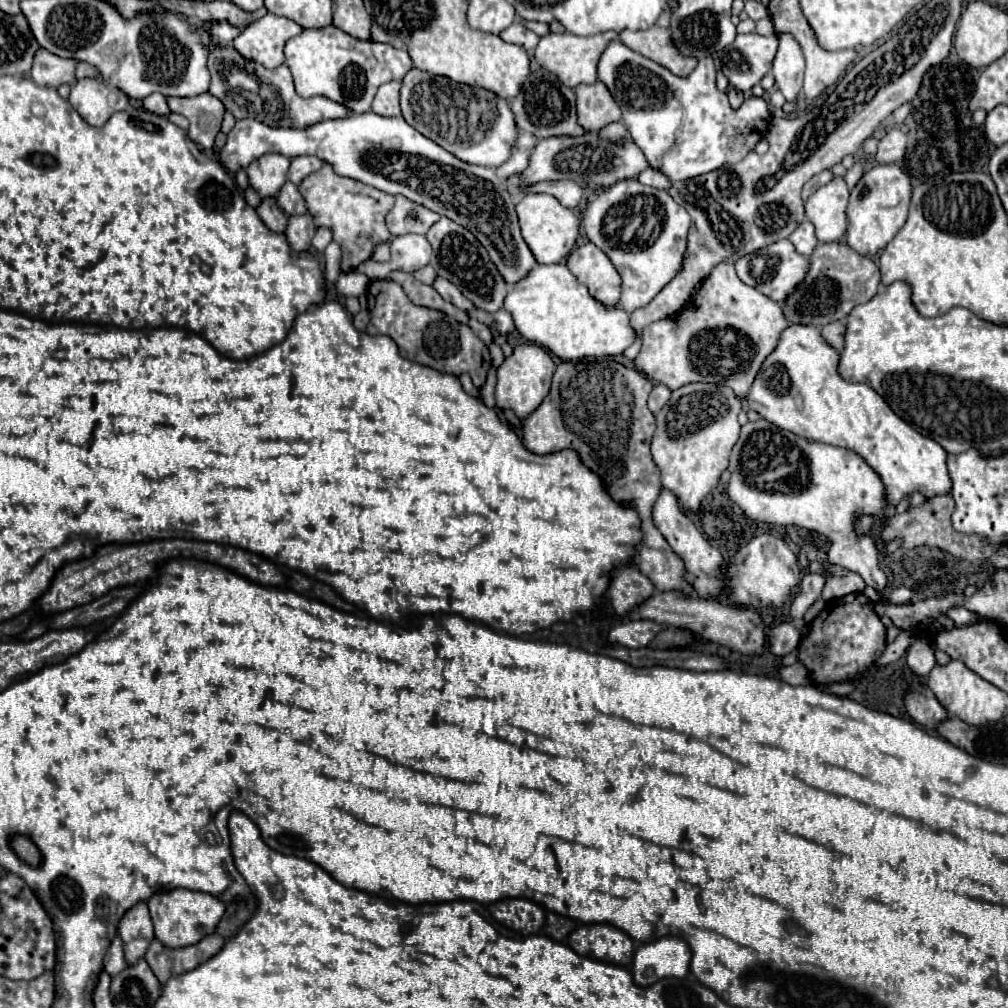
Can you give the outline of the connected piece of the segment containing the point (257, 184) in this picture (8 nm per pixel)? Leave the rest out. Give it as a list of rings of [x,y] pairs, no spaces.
[[[265,154],[247,166],[249,184],[259,192],[261,198],[275,196],[287,180],[287,170],[289,170],[287,156]]]

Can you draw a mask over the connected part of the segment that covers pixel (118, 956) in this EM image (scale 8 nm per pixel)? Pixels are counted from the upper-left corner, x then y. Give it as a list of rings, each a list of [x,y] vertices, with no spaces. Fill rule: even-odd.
[[[119,936],[113,940],[109,952],[105,954],[105,964],[103,964],[105,972],[109,972],[109,976],[117,976],[119,972],[123,972],[127,968],[125,964],[125,956],[123,956],[123,944],[119,940]]]

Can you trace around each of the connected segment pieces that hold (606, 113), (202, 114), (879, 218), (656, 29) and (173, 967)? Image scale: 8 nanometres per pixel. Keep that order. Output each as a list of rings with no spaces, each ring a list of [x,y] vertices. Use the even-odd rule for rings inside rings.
[[[599,80],[595,84],[579,84],[575,88],[577,94],[577,114],[579,124],[589,130],[597,132],[613,122],[621,120],[621,110],[617,108],[613,96]]]
[[[209,92],[193,98],[167,98],[167,104],[171,112],[183,114],[189,120],[189,138],[201,148],[211,150],[225,114],[223,104]]]
[[[875,164],[869,168],[857,186],[851,190],[847,206],[847,244],[859,254],[877,254],[887,246],[887,242],[899,232],[907,220],[907,208],[911,198],[911,180],[903,168],[897,164]]]
[[[663,12],[657,20],[657,24],[653,24],[653,28],[647,30],[623,30],[619,34],[619,40],[639,52],[641,56],[655,60],[657,64],[669,68],[673,74],[685,76],[693,70],[693,66],[697,64],[697,58],[683,58],[677,48],[671,46],[671,34],[669,34],[669,12]]]
[[[219,934],[205,936],[201,942],[179,950],[169,950],[157,940],[153,940],[145,954],[145,960],[149,962],[159,982],[165,984],[165,980],[169,980],[171,976],[179,976],[181,972],[189,972],[205,964],[205,960],[209,960],[209,956],[215,956],[223,946],[225,946],[225,938]]]

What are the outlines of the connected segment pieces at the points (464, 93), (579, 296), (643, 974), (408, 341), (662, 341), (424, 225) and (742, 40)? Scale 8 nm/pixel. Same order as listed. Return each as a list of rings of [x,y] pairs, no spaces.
[[[411,68],[403,78],[401,112],[415,130],[469,164],[499,168],[509,160],[509,152],[517,142],[519,128],[505,98],[485,88],[459,84],[445,76],[433,76],[419,68]]]
[[[549,264],[549,266],[537,266],[531,270],[507,296],[505,306],[507,312],[511,312],[517,330],[523,338],[529,342],[537,342],[539,346],[545,346],[553,354],[557,354],[561,360],[583,360],[583,358],[601,358],[601,356],[617,356],[623,354],[625,348],[633,344],[637,338],[637,332],[633,332],[633,326],[629,324],[629,314],[617,306],[617,308],[605,308],[599,300],[593,300],[589,296],[589,290],[585,284],[581,284],[565,264]]]
[[[675,936],[659,938],[637,948],[633,958],[633,978],[639,986],[651,986],[661,978],[683,978],[689,972],[691,950],[685,940]]]
[[[371,280],[369,292],[367,292],[367,304],[369,304],[369,314],[371,322],[367,326],[369,334],[387,334],[391,336],[399,350],[401,356],[425,366],[431,366],[439,372],[449,372],[449,374],[461,374],[469,372],[475,388],[485,384],[487,372],[491,368],[491,356],[487,346],[479,340],[479,336],[465,324],[459,324],[453,318],[447,318],[447,314],[431,310],[431,308],[421,308],[413,304],[407,296],[401,284],[393,280]]]
[[[723,262],[705,278],[699,294],[691,300],[691,304],[673,318],[657,320],[645,328],[641,336],[641,352],[635,358],[635,366],[653,382],[665,384],[671,390],[677,390],[691,382],[715,382],[725,384],[735,390],[737,396],[745,398],[749,394],[749,388],[763,364],[763,360],[773,352],[777,346],[781,330],[789,322],[785,320],[785,314],[781,312],[781,306],[773,300],[769,300],[765,294],[757,292],[757,288],[747,286],[739,280],[735,266],[731,262]]]
[[[395,196],[395,206],[387,216],[387,226],[393,236],[401,234],[427,234],[433,222],[439,220],[437,212],[429,212],[429,208],[405,198]]]
[[[737,34],[729,48],[719,52],[721,70],[729,82],[739,90],[751,90],[771,70],[777,52],[777,36]]]

